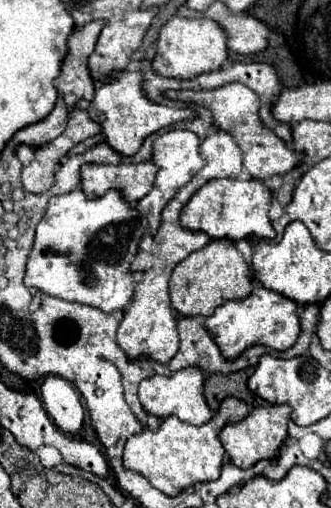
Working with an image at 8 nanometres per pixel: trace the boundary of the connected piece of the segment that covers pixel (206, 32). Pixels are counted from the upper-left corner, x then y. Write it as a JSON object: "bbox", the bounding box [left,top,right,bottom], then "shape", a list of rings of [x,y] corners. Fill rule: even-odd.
{"bbox":[153,17,229,79],"shape":[[[173,17],[171,21],[167,21],[163,25],[163,29],[159,33],[153,69],[163,77],[187,79],[187,77],[197,77],[199,73],[209,73],[209,71],[219,69],[227,57],[229,57],[227,33],[213,19]]]}

